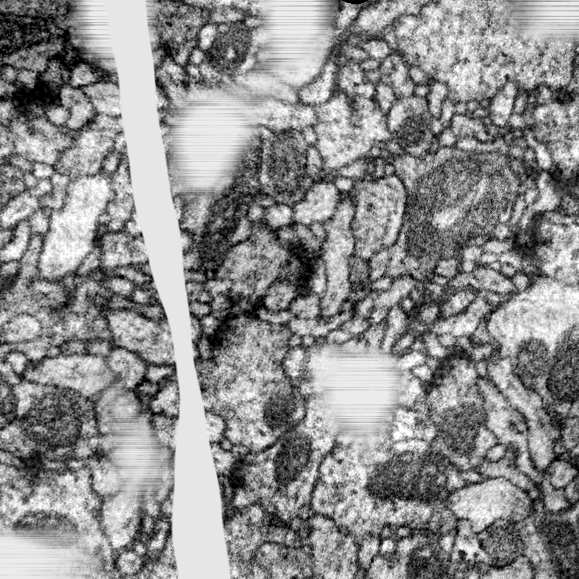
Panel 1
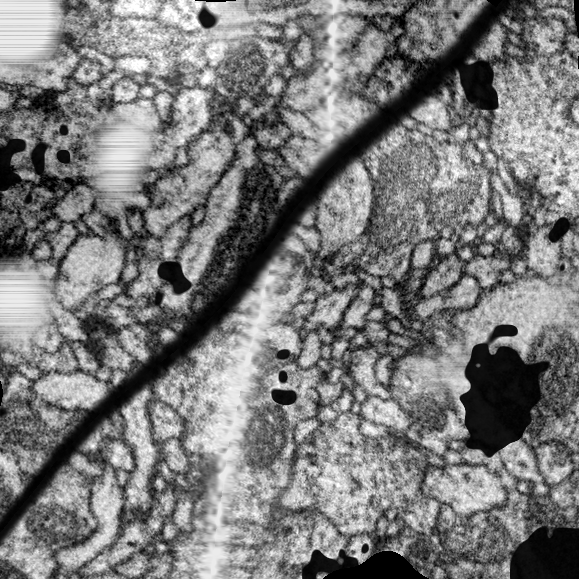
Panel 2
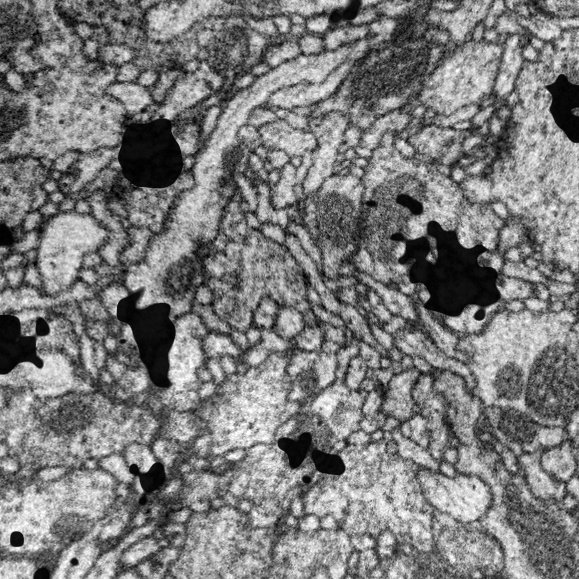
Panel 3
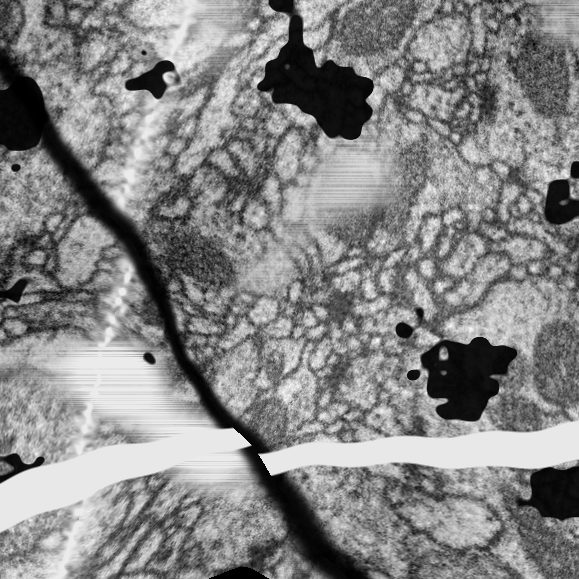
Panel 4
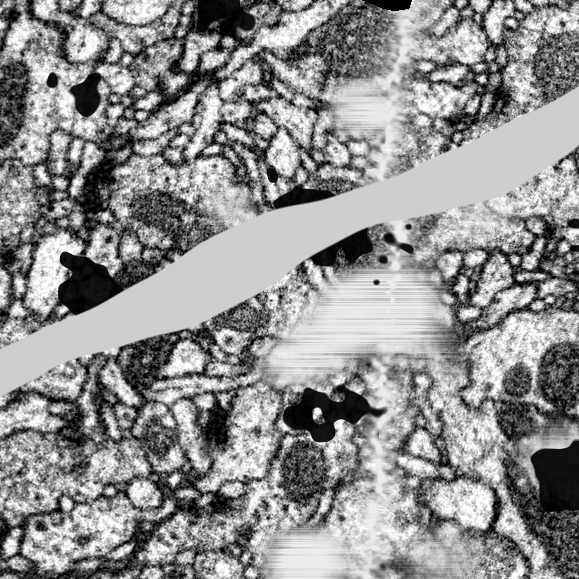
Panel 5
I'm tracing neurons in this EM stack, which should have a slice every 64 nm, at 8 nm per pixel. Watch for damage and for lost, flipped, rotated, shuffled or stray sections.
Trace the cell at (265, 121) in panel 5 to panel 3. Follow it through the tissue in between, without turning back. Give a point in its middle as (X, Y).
(279, 160)

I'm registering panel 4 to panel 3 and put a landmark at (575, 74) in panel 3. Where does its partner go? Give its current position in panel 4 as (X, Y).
(537, 50)

